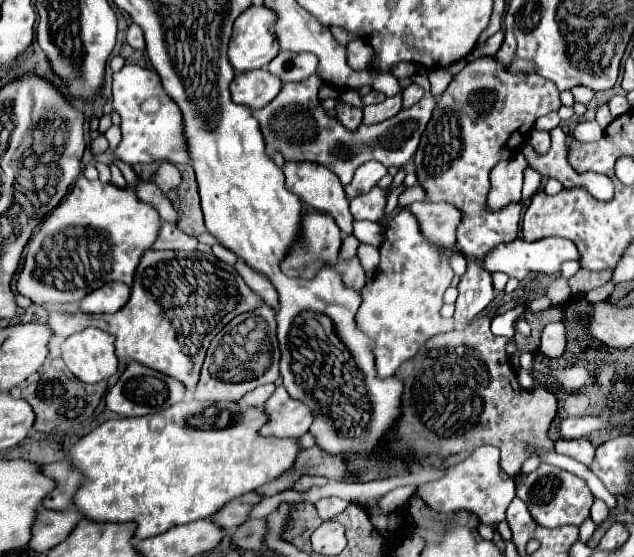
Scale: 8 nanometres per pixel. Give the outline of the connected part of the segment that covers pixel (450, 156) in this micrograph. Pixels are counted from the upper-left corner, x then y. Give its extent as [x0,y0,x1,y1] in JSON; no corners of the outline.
[414,57,560,325]

